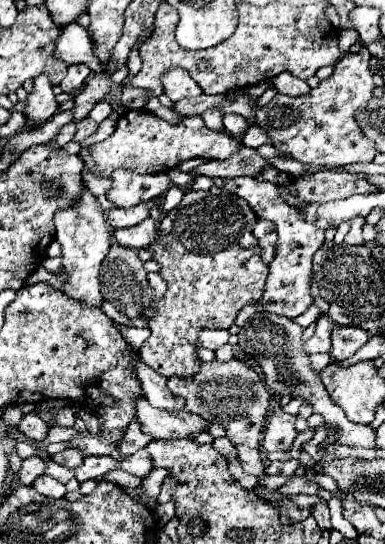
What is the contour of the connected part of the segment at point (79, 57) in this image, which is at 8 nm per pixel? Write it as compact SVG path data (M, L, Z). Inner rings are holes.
M78 22L66 26L60 34L56 42L56 58L68 64L86 64L92 72L106 72L110 68L110 62L98 62L90 32Z

